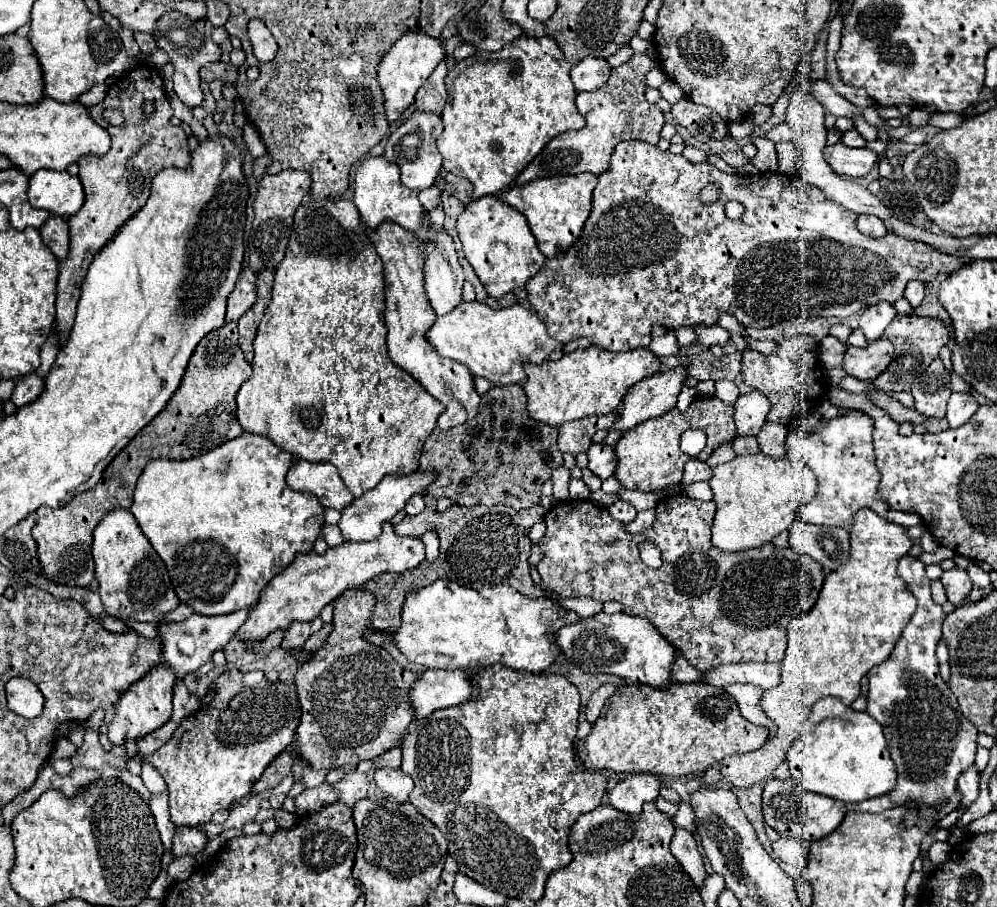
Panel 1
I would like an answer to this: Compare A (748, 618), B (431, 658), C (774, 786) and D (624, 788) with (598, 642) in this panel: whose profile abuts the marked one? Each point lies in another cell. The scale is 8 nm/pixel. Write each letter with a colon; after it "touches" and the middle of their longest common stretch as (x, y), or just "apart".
A: touches (654, 629)
B: touches (557, 631)
C: apart
D: apart

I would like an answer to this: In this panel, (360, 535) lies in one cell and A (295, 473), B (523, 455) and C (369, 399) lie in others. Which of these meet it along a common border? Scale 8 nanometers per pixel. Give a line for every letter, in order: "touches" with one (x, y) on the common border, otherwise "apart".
A: touches (349, 505)
B: touches (434, 477)
C: touches (383, 477)

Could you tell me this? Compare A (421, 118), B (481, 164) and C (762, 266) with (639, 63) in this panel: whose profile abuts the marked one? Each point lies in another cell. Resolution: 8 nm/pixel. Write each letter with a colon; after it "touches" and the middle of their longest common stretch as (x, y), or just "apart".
A: apart
B: touches (557, 135)
C: touches (622, 141)

